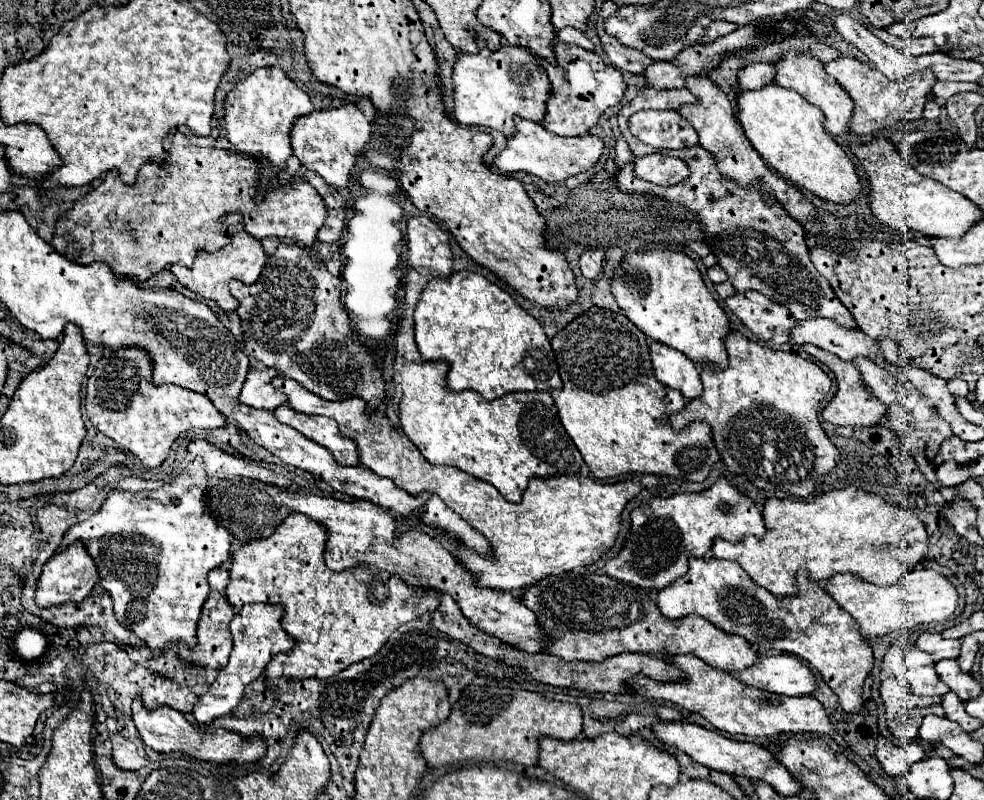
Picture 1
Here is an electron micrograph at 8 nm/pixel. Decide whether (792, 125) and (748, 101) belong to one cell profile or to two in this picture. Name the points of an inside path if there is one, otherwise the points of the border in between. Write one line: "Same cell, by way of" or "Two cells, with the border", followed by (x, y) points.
Same cell, by way of (771, 114)

